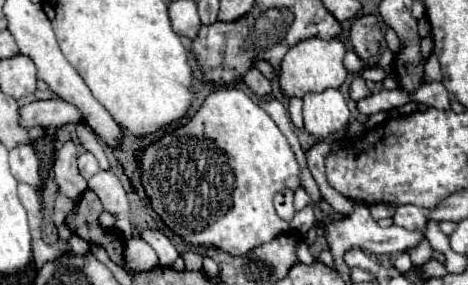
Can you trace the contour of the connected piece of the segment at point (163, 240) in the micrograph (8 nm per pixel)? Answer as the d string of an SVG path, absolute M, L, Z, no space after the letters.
M146 229L140 237L142 237L142 239L144 239L144 241L146 241L154 251L156 251L156 255L158 255L158 259L160 259L160 265L170 267L170 265L176 261L178 251L174 249L174 245L170 243L170 239L168 239L164 233Z

